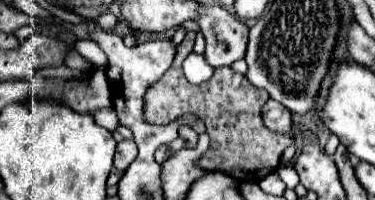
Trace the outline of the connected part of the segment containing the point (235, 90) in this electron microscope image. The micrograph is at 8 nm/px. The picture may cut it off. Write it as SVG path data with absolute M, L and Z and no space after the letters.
M189 31L177 47L175 61L167 73L147 89L143 117L149 123L171 123L183 113L195 113L207 125L207 135L211 139L209 151L201 157L199 165L207 171L221 171L237 181L253 181L267 177L279 167L283 151L293 143L293 135L283 135L271 131L263 125L261 109L269 101L265 89L253 87L245 75L233 71L231 67L217 67L207 83L191 85L181 69L181 63L191 53L195 43L195 33Z

